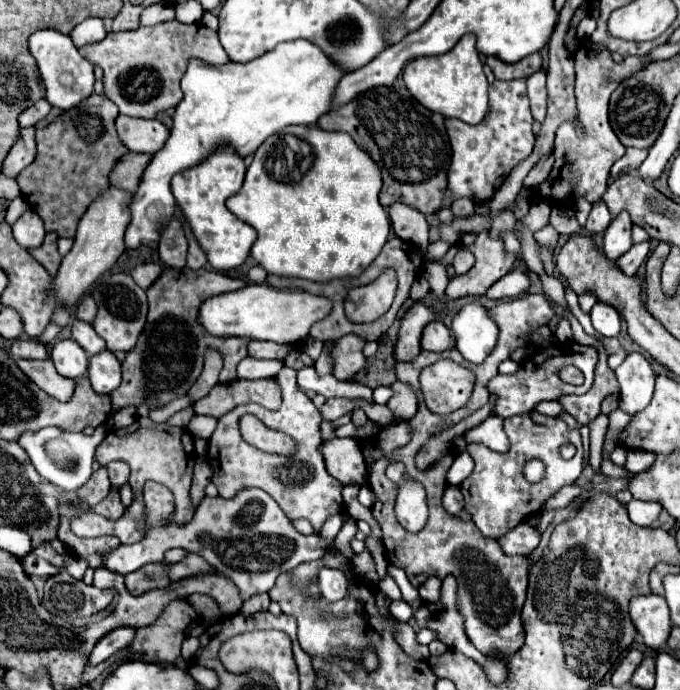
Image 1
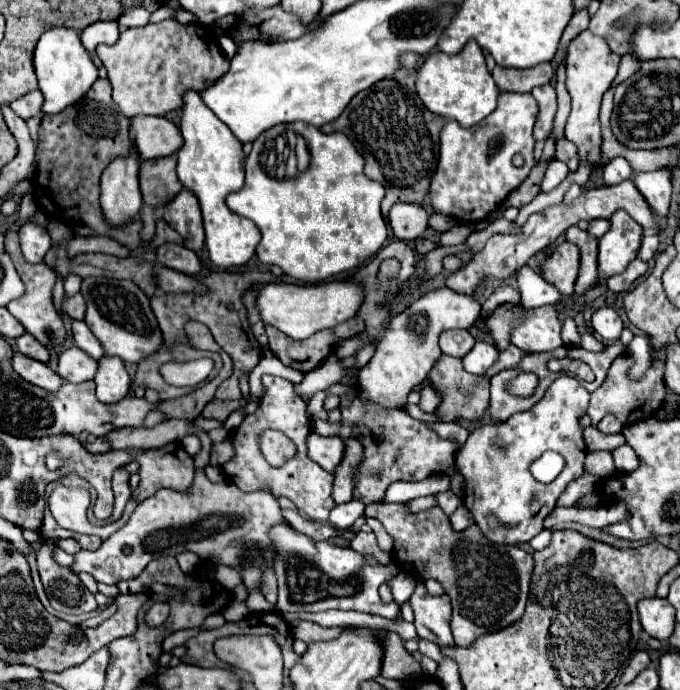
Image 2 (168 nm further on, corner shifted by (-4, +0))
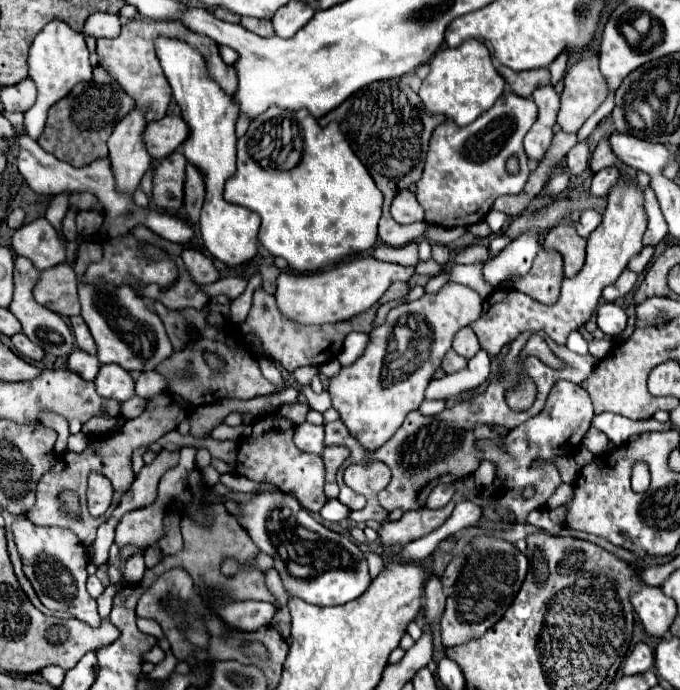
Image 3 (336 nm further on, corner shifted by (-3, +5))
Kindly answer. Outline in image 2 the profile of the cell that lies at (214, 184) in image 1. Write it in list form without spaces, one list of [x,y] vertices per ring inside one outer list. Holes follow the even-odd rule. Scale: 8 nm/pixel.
[[[187,91],[183,95],[181,133],[185,145],[177,153],[177,175],[183,187],[193,191],[199,199],[209,259],[213,265],[223,269],[245,265],[253,257],[255,247],[261,241],[261,233],[253,221],[229,211],[225,205],[225,197],[233,191],[239,191],[245,181],[245,153],[241,151],[241,143],[235,139],[231,129],[213,115],[197,91]]]

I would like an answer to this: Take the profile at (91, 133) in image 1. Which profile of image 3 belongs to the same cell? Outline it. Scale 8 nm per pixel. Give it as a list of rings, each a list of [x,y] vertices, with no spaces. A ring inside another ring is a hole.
[[[100,66],[94,70],[90,82],[78,84],[66,98],[56,102],[48,110],[46,130],[40,136],[38,144],[54,154],[58,160],[70,162],[72,166],[84,166],[100,158],[108,158],[106,142],[114,130],[114,126],[134,110],[134,100],[128,98],[124,90],[102,70]]]

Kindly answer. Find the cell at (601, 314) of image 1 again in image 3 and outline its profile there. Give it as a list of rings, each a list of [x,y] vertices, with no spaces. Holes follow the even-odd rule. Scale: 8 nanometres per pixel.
[[[602,304],[596,312],[598,328],[608,336],[618,336],[626,328],[626,312],[618,304]]]

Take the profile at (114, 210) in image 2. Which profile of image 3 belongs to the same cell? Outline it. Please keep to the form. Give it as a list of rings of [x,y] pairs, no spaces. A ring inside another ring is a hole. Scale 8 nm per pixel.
[[[136,108],[118,122],[114,134],[110,136],[110,162],[116,178],[116,190],[120,194],[134,194],[152,164],[152,158],[142,142],[144,126],[144,114]]]

